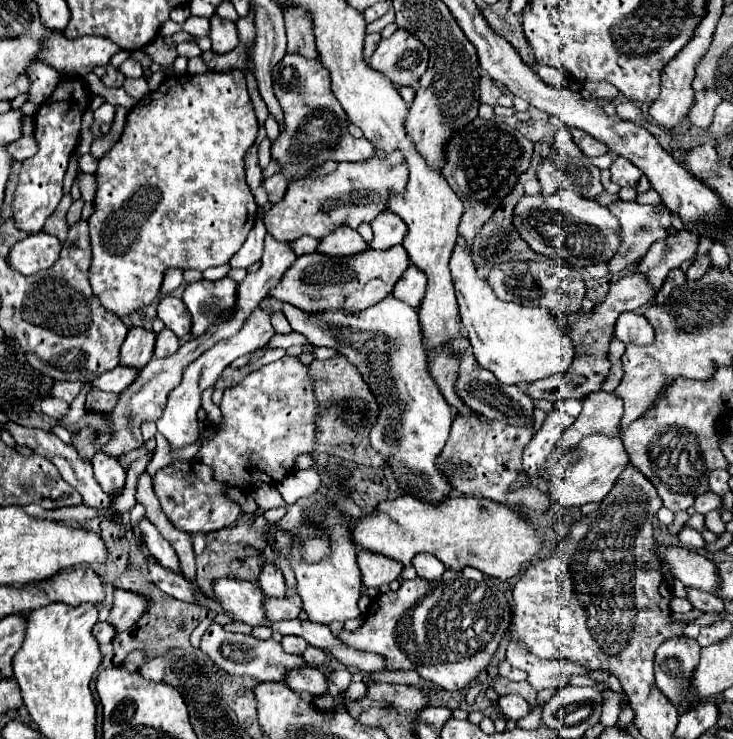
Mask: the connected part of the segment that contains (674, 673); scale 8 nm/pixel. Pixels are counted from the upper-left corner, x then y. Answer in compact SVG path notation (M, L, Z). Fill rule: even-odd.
M679 638L667 640L655 652L655 682L657 688L669 698L679 714L695 708L703 702L691 686L693 672L699 664L701 646L697 640Z

